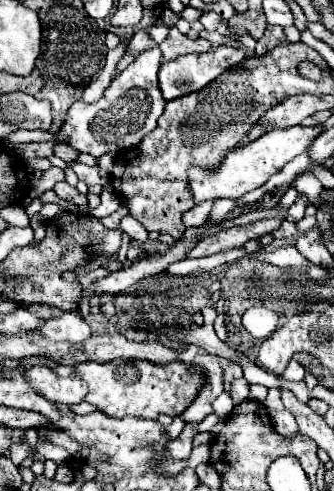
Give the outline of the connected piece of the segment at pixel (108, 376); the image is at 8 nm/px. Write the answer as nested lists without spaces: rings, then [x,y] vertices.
[[[114,359],[108,363],[84,361],[72,365],[74,375],[88,383],[88,393],[84,401],[98,407],[108,417],[122,419],[126,415],[138,419],[158,419],[158,415],[180,415],[194,393],[198,393],[198,373],[190,373],[190,367],[182,361],[172,361],[166,365],[154,365],[142,359]]]

